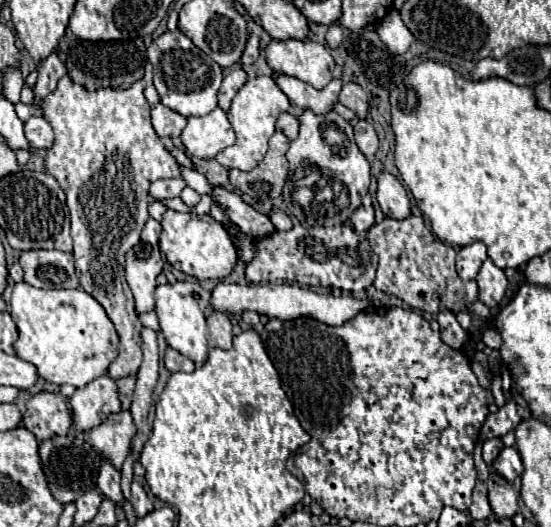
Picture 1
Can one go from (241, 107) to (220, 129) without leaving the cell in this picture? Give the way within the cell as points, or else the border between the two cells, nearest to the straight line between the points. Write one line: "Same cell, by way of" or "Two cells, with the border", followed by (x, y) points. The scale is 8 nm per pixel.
Two cells, with the border (215, 159), (226, 147), (231, 147), (235, 143), (235, 133), (228, 121), (227, 112)

